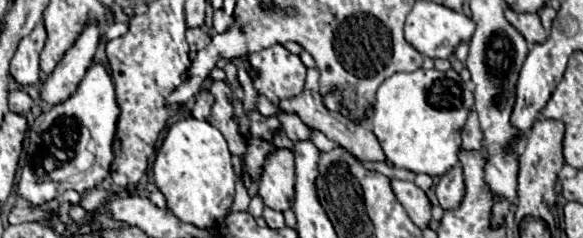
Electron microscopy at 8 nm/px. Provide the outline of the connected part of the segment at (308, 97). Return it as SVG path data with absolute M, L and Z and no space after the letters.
M315 68L307 70L307 82L305 82L305 92L301 92L301 96L293 96L293 100L281 100L281 110L287 114L297 114L309 128L317 128L321 130L329 140L341 144L343 148L351 150L359 160L363 162L387 162L385 154L381 152L381 146L377 144L377 138L373 136L373 132L361 124L353 124L349 122L345 116L341 116L339 112L329 112L319 96L319 72Z

